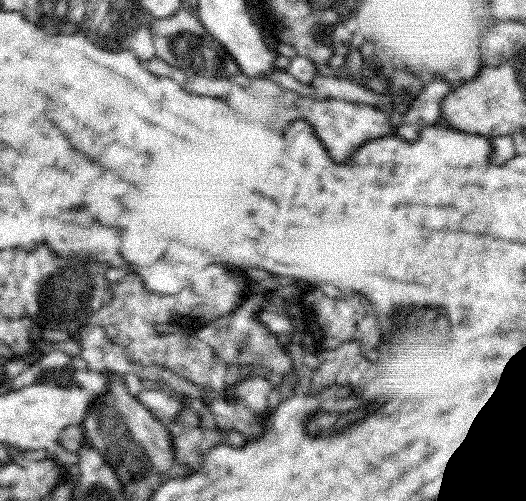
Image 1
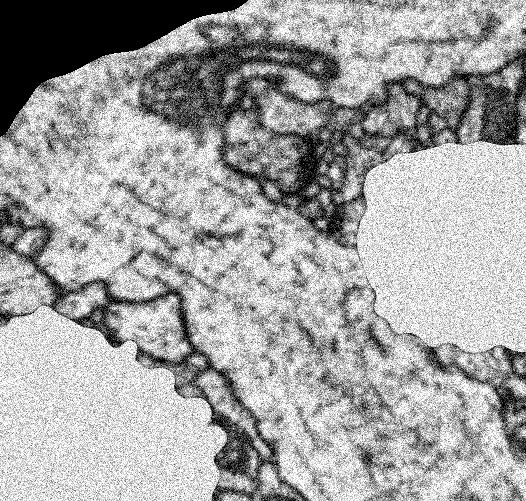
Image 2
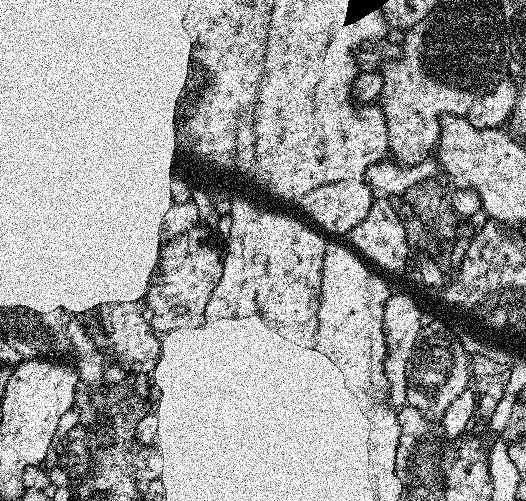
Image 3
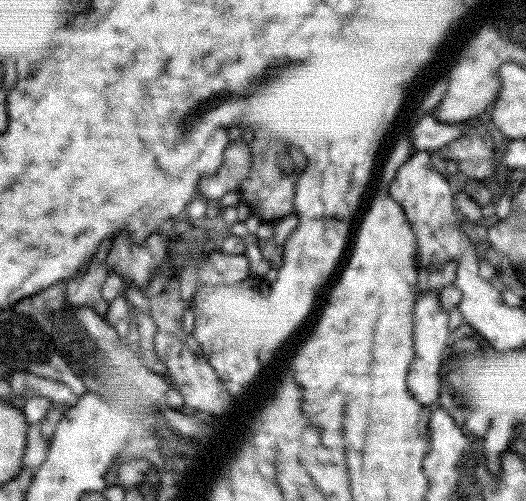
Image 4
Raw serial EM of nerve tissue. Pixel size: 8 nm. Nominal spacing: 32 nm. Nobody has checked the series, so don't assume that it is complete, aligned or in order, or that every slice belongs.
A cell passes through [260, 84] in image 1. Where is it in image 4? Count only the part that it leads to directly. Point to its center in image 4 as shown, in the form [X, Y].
[449, 297]

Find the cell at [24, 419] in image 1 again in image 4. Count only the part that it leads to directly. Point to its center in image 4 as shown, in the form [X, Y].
[89, 433]

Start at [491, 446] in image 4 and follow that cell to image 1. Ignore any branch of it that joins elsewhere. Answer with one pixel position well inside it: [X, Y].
[161, 4]

